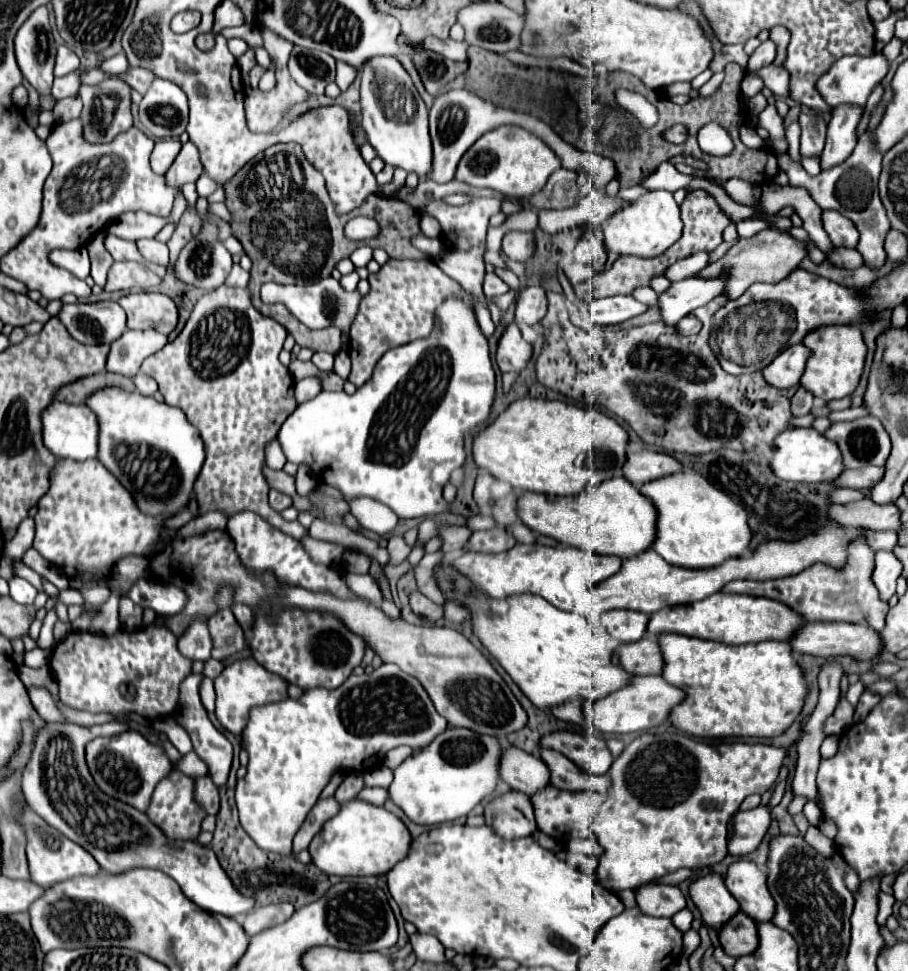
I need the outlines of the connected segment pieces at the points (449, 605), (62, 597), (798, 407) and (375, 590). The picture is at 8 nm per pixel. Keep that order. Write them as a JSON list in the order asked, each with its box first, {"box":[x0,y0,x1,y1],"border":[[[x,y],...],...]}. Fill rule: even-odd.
[{"box":[445,602,471,622],"border":[[[445,602],[445,618],[449,618],[451,622],[465,622],[471,618],[471,614],[455,602]]]},{"box":[58,587,84,606],"border":[[[70,587],[60,591],[58,600],[66,606],[84,604],[81,593],[78,590]]]},{"box":[791,388,813,416],"border":[[[797,388],[797,394],[791,398],[791,410],[795,416],[805,416],[811,412],[813,406],[813,394],[805,388]]]},{"box":[345,572,383,606],"border":[[[347,572],[347,574],[345,574],[345,584],[349,586],[349,590],[351,590],[353,594],[357,594],[357,596],[361,596],[361,598],[367,598],[367,600],[371,600],[371,602],[377,602],[377,606],[381,606],[381,602],[383,602],[381,590],[379,590],[379,586],[375,584],[375,580],[373,580],[369,574],[357,576],[357,574]]]}]

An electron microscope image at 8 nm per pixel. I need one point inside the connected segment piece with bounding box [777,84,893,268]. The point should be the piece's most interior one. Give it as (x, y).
(851, 188)

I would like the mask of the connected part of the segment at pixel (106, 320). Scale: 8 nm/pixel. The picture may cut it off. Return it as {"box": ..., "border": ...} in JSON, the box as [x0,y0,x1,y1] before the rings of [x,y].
{"box":[57,300,127,344],"border":[[[111,300],[97,304],[63,304],[57,318],[81,344],[111,344],[127,330],[123,308]]]}

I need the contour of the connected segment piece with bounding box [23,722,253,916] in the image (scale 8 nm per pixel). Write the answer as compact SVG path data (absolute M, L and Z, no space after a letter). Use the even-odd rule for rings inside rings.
M45 722L45 726L35 736L33 752L23 772L23 794L29 806L39 812L49 826L87 848L105 872L117 874L131 868L155 868L171 876L179 884L181 892L207 912L225 916L251 912L253 902L243 898L235 886L231 886L211 848L203 848L197 842L167 840L167 836L155 824L151 824L143 812L107 796L93 782L85 760L87 742L97 736L115 736L125 730L127 726L119 722L107 722L89 728L77 726L73 722Z

